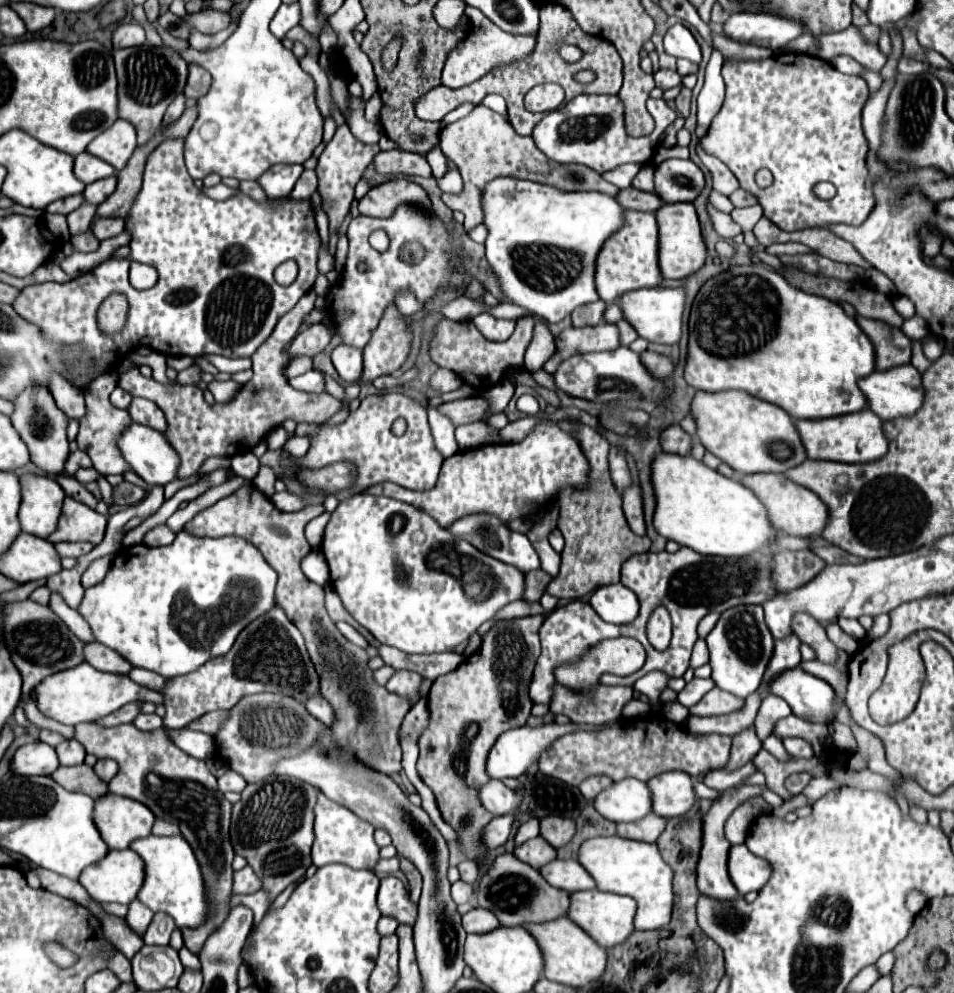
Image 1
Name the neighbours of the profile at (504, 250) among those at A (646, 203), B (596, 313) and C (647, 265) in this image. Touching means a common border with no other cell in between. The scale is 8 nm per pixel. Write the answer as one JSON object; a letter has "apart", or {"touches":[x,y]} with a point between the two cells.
{"A":{"touches":[618,203]},"B":{"touches":[583,304]},"C":{"touches":[598,253]}}

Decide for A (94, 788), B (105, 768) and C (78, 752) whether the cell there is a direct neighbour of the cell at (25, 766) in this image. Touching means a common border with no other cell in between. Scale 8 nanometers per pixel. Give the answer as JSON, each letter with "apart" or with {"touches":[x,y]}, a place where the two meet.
{"A":{"touches":[53,770]},"B":"apart","C":{"touches":[57,756]}}

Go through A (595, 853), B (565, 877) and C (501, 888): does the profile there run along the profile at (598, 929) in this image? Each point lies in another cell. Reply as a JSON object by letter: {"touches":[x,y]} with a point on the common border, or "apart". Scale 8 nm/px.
{"A":{"touches":[623,895]},"B":{"touches":[581,890]},"C":{"touches":[568,904]}}

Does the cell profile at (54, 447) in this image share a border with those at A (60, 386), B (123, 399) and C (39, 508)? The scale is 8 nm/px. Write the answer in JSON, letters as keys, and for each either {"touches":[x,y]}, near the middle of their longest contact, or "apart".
{"A":{"touches":[56,404]},"B":"apart","C":{"touches":[48,475]}}

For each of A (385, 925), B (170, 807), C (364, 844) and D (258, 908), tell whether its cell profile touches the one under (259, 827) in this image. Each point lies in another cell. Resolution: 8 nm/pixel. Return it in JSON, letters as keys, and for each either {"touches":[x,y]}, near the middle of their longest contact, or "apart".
{"A":"apart","B":{"touches":[228,831]},"C":{"touches":[313,827]},"D":{"touches":[267,894]}}

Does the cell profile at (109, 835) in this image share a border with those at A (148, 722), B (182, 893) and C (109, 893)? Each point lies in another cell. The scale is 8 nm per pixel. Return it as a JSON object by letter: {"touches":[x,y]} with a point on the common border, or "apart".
{"A":"apart","B":{"touches":[138,838]},"C":{"touches":[119,849]}}

